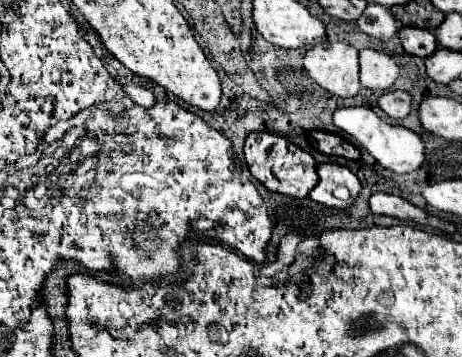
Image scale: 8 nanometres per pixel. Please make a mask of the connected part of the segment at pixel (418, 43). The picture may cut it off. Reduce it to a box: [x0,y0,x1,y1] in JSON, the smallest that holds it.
[398,26,438,58]

